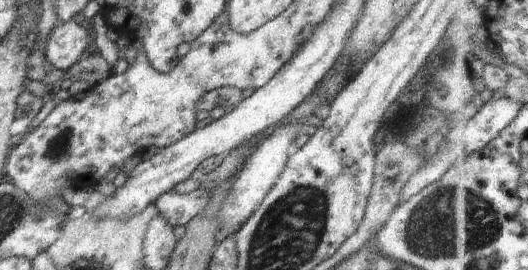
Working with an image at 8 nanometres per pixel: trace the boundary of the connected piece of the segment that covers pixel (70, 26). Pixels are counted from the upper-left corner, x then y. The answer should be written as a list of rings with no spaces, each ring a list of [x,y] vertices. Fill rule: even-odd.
[[[70,20],[54,26],[45,44],[45,58],[54,68],[68,70],[91,49],[85,24]]]

